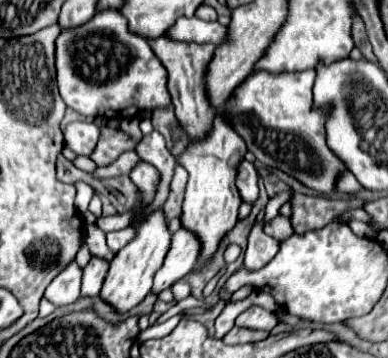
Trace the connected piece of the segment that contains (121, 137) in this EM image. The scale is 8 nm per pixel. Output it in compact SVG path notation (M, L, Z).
M109 127L101 129L101 137L99 143L91 155L91 159L101 167L101 165L111 165L121 153L135 149L135 143L123 133L123 131L115 131Z

